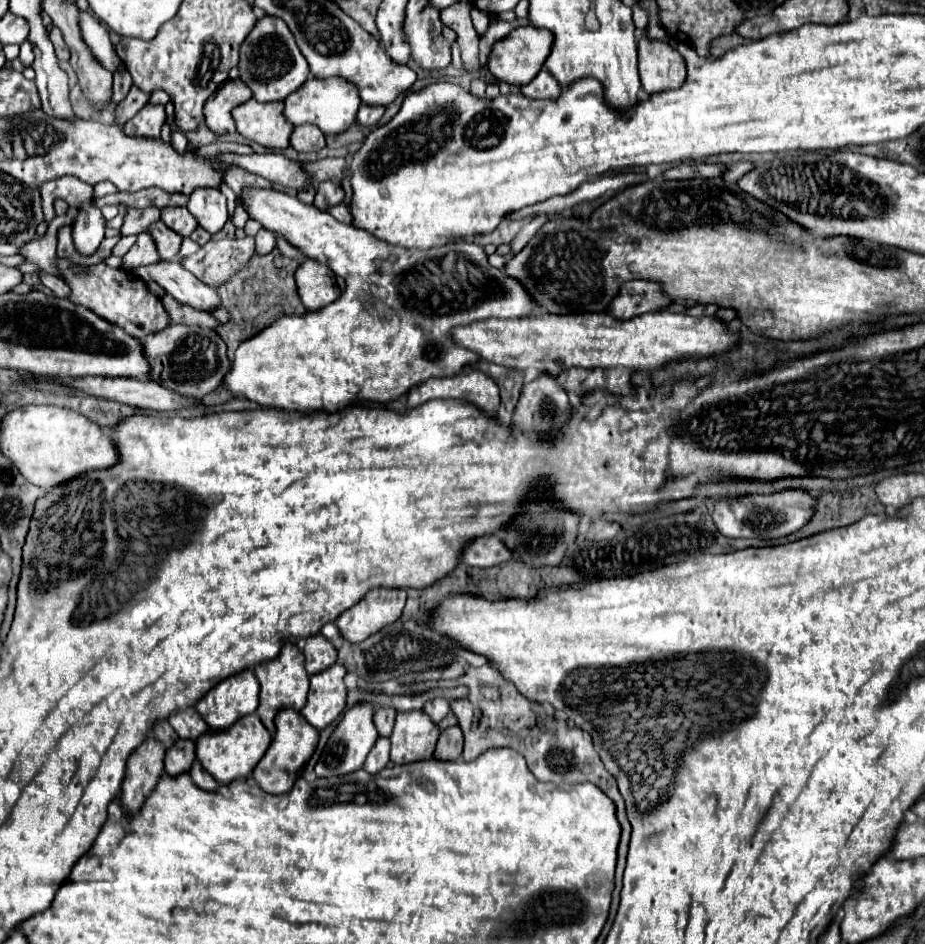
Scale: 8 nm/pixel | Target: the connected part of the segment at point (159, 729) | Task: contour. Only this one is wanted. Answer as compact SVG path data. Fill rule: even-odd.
M158 723L158 725L154 725L152 735L154 735L160 743L164 743L166 749L170 749L174 741L178 741L178 735L174 733L174 729L172 729L168 723Z

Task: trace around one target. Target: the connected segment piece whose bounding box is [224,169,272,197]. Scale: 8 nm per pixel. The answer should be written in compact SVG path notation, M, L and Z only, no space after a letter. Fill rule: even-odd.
M226 169L226 175L224 175L224 181L226 185L234 191L236 197L242 195L244 189L248 187L259 187L262 189L271 189L272 184L261 176L252 175L244 169Z

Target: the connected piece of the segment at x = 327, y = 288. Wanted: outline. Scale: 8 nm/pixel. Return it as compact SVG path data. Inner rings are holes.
M306 259L304 263L300 263L294 273L294 279L296 279L298 295L304 307L310 311L326 307L340 295L338 287L334 285L332 271L316 261Z

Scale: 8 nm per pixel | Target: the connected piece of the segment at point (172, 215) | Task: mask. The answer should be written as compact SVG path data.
M164 207L162 221L182 237L190 237L190 233L198 227L194 215L186 207Z

